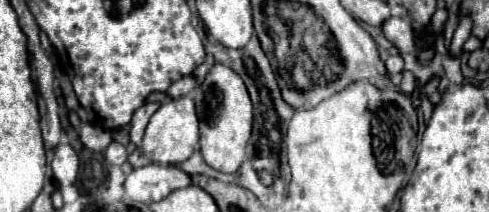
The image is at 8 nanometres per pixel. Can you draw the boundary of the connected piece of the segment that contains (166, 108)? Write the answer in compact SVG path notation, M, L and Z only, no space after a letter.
M189 95L165 101L159 105L159 109L151 115L145 137L143 137L143 153L153 161L153 163L163 163L163 165L177 165L185 159L191 157L191 153L198 149L201 152L201 129L199 129L199 117L195 115L195 105Z

